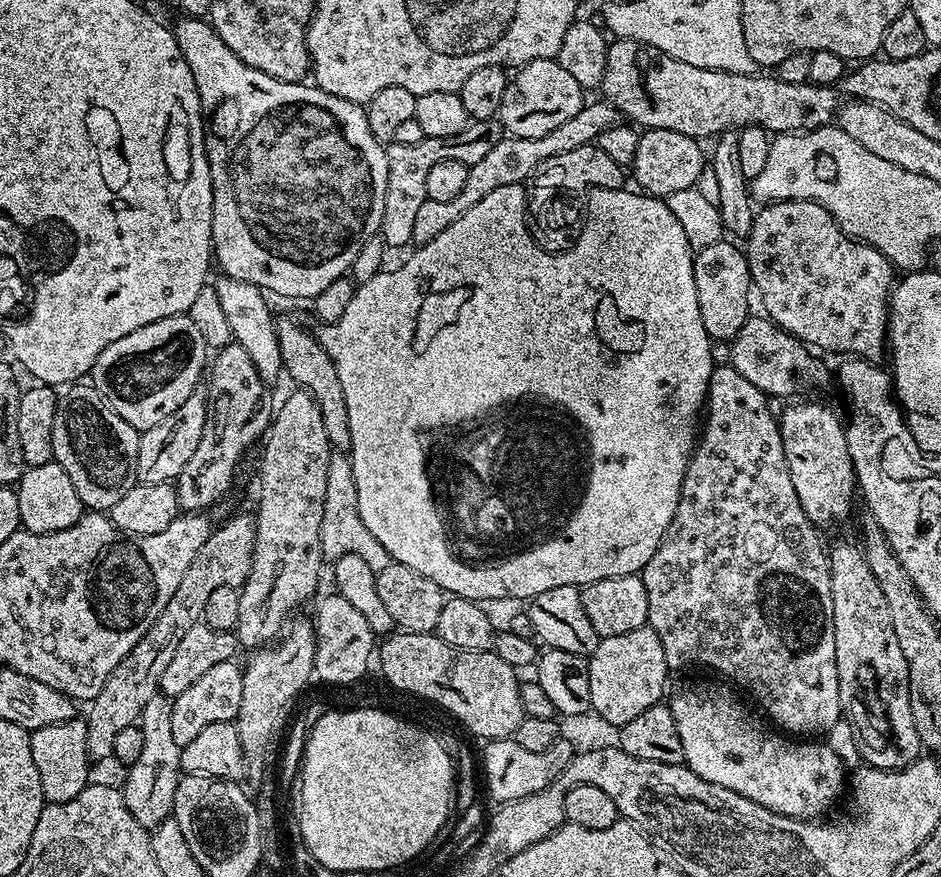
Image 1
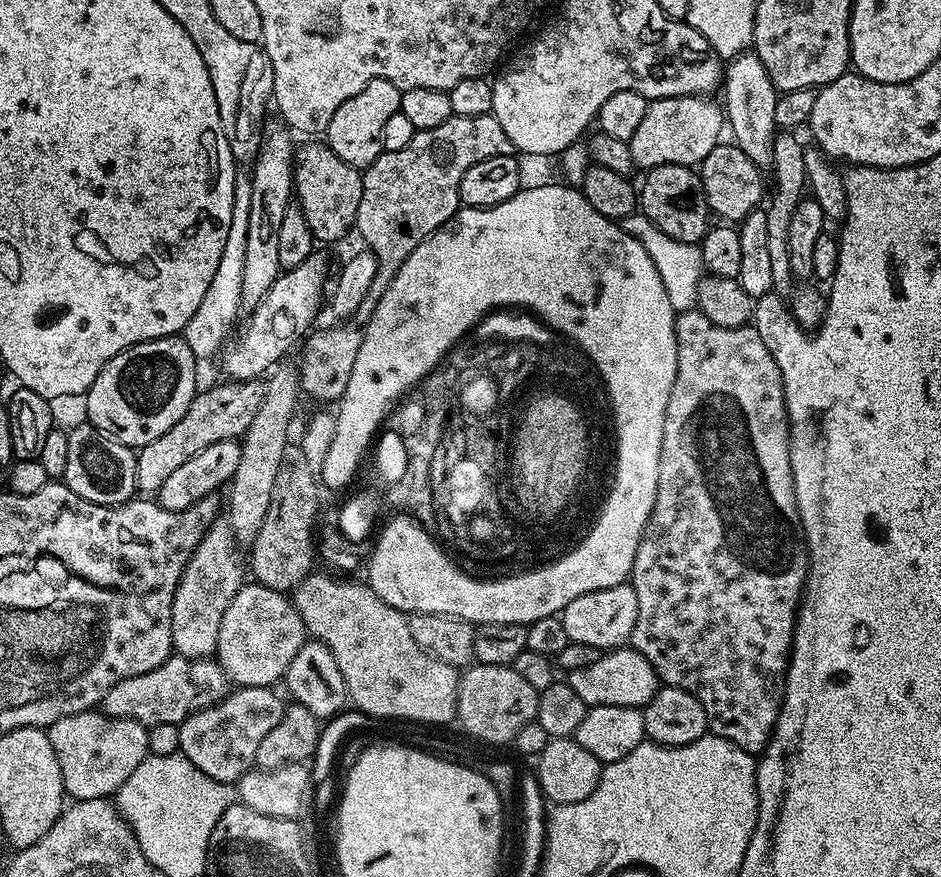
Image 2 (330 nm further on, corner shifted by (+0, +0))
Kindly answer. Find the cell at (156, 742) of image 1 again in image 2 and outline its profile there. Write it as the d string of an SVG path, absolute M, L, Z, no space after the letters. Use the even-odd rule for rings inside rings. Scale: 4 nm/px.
M218 518L192 552L176 587L171 606L171 644L177 655L191 660L209 659L215 655L222 614L246 576L239 551L241 549L227 519Z

